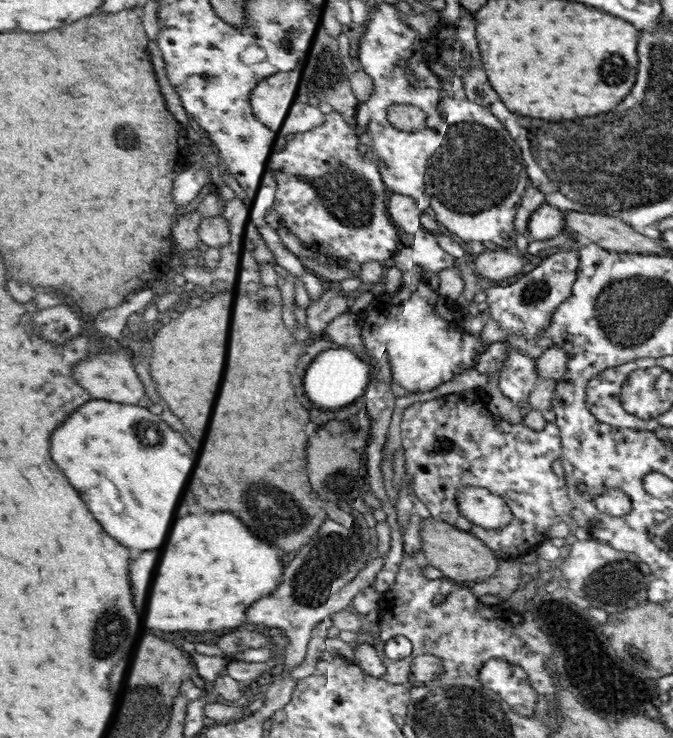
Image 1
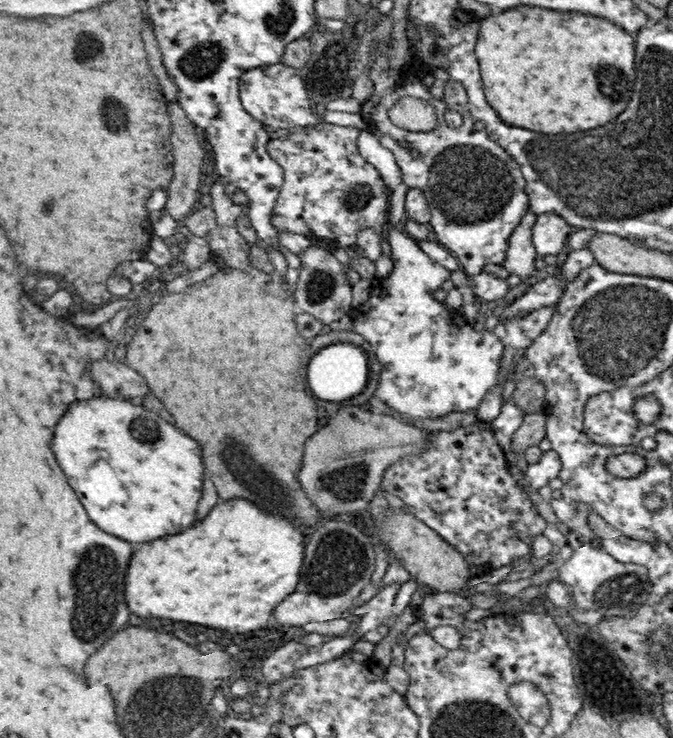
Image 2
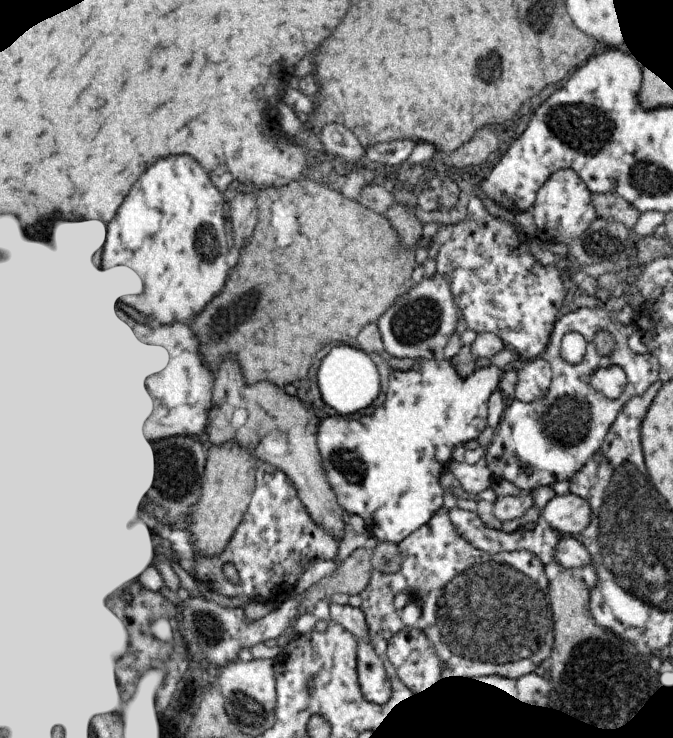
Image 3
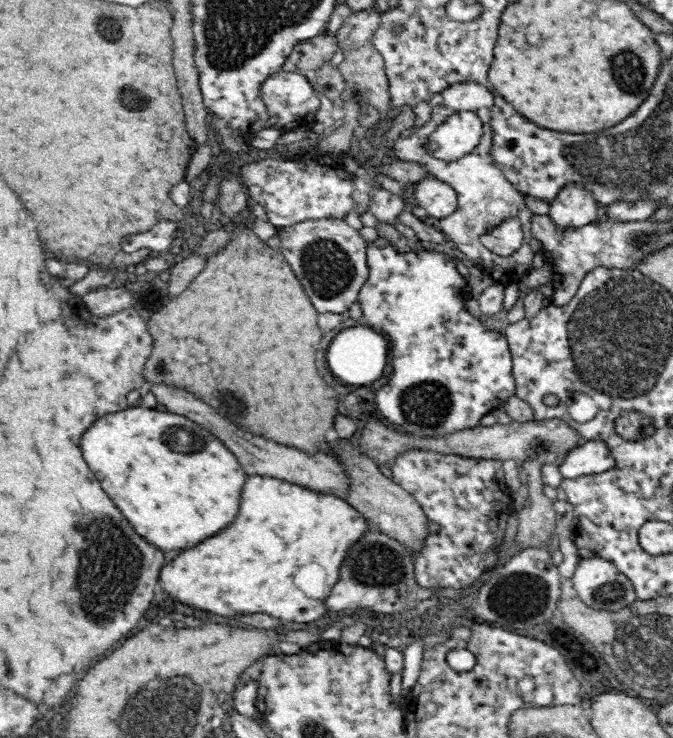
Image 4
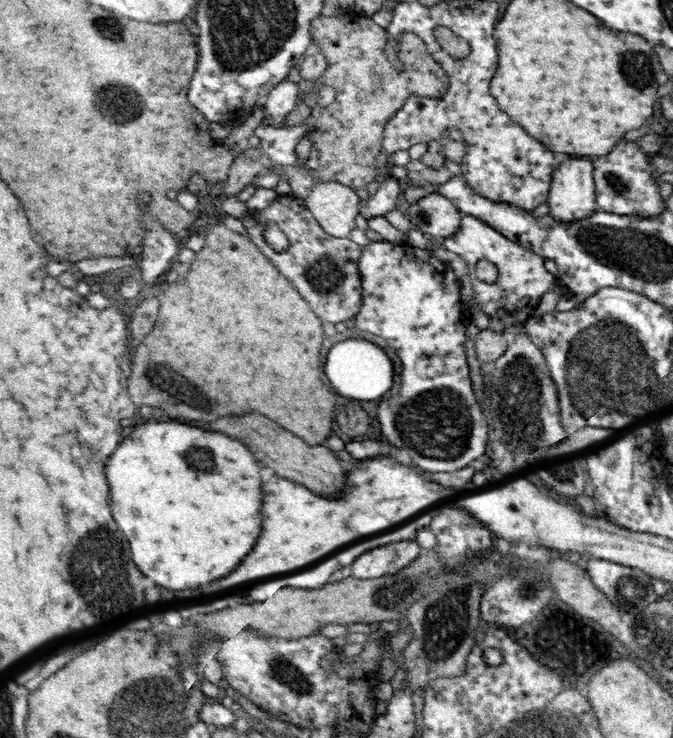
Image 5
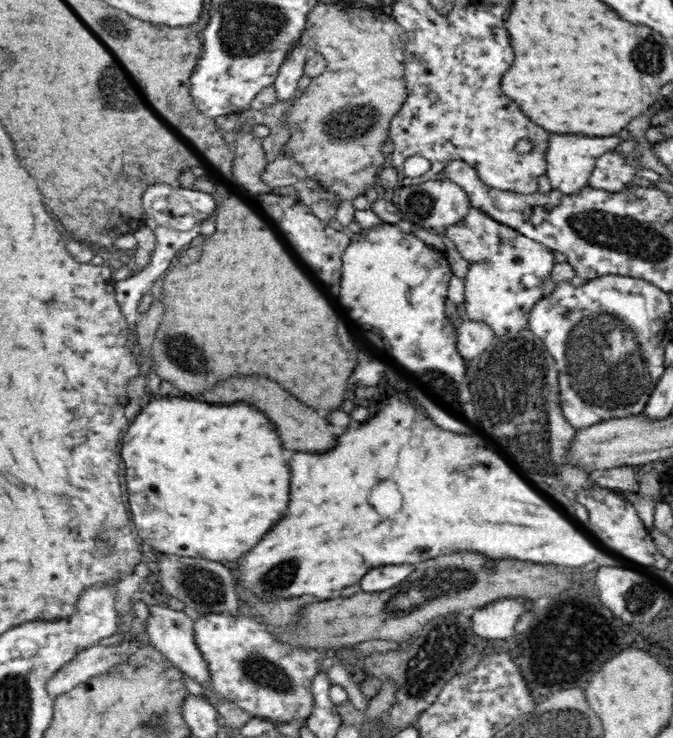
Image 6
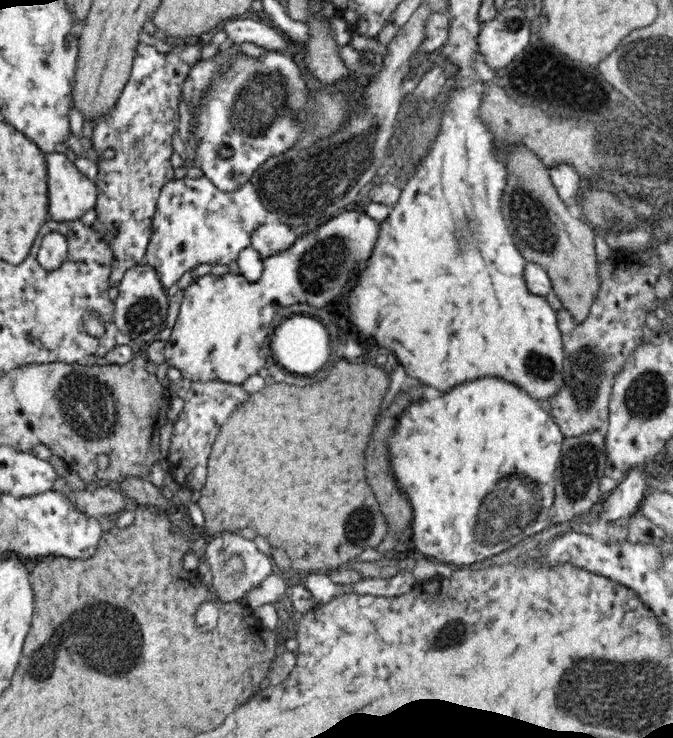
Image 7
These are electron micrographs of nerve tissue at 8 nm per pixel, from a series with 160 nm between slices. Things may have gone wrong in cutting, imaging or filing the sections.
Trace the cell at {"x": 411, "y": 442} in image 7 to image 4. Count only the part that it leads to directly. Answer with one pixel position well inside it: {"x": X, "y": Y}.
{"x": 175, "y": 481}

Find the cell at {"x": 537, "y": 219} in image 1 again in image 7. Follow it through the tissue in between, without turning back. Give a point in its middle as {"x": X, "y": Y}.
{"x": 71, "y": 195}

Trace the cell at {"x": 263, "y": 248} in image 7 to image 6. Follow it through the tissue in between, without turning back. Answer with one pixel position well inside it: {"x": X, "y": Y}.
{"x": 474, "y": 338}

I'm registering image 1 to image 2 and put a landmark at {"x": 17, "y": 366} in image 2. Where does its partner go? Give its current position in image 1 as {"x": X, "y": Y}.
{"x": 31, "y": 377}

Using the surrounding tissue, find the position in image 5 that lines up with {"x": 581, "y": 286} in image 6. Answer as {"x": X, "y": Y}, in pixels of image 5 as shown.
{"x": 582, "y": 303}

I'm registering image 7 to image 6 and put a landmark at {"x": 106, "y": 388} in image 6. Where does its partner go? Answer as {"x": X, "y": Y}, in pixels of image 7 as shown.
{"x": 413, "y": 593}

